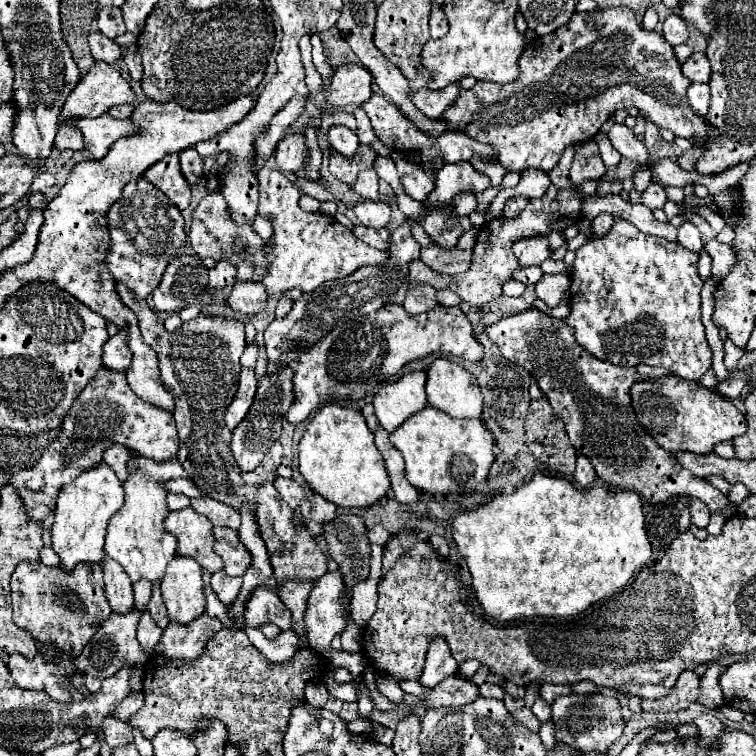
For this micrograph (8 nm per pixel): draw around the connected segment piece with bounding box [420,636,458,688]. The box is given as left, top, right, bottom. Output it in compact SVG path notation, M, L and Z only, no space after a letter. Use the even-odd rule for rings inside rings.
M436 636L430 642L420 684L434 688L436 684L440 684L440 680L446 680L448 676L452 676L456 672L456 668L458 668L458 662L452 658L450 646L442 644L442 638Z

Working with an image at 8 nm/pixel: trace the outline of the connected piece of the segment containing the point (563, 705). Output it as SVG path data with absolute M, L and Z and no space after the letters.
M600 692L558 696L552 704L552 718L554 718L554 728L556 728L556 740L570 744L576 750L582 750L584 754L610 750L620 740L626 726L618 698L606 696Z

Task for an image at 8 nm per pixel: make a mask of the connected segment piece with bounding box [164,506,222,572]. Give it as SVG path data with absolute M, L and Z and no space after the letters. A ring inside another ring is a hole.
M192 506L170 512L164 520L164 528L178 538L178 552L182 556L192 556L210 572L222 570L222 560L212 550L212 522L198 520L198 512L194 512Z

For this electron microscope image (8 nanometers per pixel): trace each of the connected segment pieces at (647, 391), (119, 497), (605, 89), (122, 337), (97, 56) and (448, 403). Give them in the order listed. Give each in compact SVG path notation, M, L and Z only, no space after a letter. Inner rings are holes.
M672 372L656 380L634 382L630 396L640 426L658 442L660 448L668 452L688 450L694 454L710 454L714 448L714 454L722 458L734 458L730 440L746 432L744 414L726 396L718 394L712 388L700 386L694 380L684 380Z
M106 462L84 470L74 482L66 484L56 502L56 520L52 526L52 548L60 556L64 570L72 570L80 562L102 562L104 558L104 532L110 516L124 506L124 488L114 470Z
M606 8L606 10L594 10L594 12L576 12L576 16L572 16L572 20L570 20L564 28L558 28L556 32L552 32L552 34L548 34L548 36L538 36L538 38L534 38L530 44L526 44L524 56L522 56L522 60L520 60L520 76L518 76L518 80L514 80L512 84L504 84L504 86L498 86L498 84L492 84L492 82L476 82L474 88L460 92L456 104L454 104L452 108L448 108L448 112L444 112L444 120L448 120L448 124L452 124L452 130L458 130L458 128L460 128L460 130L466 132L472 140L478 140L478 142L488 144L490 148L494 148L498 160L500 160L500 162L504 164L504 168L510 170L510 172L524 172L524 170L528 170L528 168L540 168L540 170L544 170L544 172L550 172L550 170L558 164L558 160L562 158L566 146L594 138L594 136L600 132L602 124L604 124L616 110L620 110L620 108L626 108L626 110L628 110L630 106L636 106L642 116L650 118L650 120L656 122L660 128L668 128L668 130L672 130L676 136L682 136L682 138L692 140L698 150L706 148L706 142L708 142L708 140L714 140L714 138L718 136L718 132L716 132L714 126L708 124L706 118L694 114L694 110L690 108L688 98L686 98L686 88L688 88L688 86L690 86L690 82L684 78L684 74L682 74L682 70L680 70L680 62L674 58L672 46L664 40L662 34L644 30L644 28L636 22L634 12L630 12L628 8Z
M120 328L120 332L104 344L104 356L102 356L104 366L108 366L112 370L118 370L118 372L124 372L128 368L132 352L128 348L126 338L128 338L128 330Z
M94 32L88 36L88 44L90 44L90 52L94 56L94 60L102 60L108 64L114 64L116 60L122 58L122 50L120 46L110 40L108 36L104 36L102 32Z
M436 358L428 368L428 404L454 416L476 418L482 412L482 392L478 380L460 364Z

